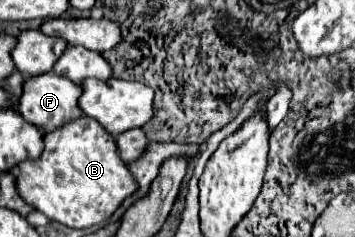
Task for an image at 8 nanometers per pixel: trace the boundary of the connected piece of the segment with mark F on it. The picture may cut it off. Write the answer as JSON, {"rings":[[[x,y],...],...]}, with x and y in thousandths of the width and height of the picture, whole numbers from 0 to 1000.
{"rings":[[[135,300],[130,316],[96,316],[96,333],[73,333],[62,376],[68,384],[51,435],[51,477],[79,519],[113,536],[124,561],[231,485],[231,468],[220,460],[220,409],[231,401],[231,367],[203,350],[197,333],[175,333],[169,316],[152,316],[146,300]]]}

